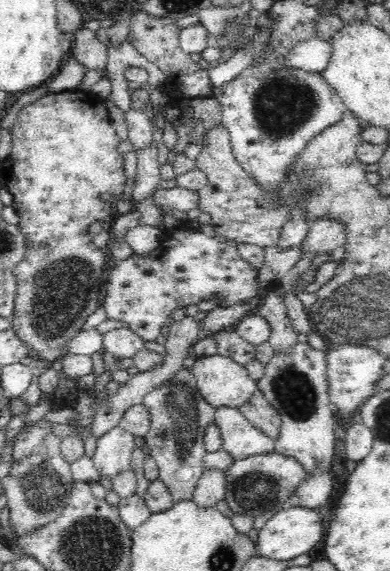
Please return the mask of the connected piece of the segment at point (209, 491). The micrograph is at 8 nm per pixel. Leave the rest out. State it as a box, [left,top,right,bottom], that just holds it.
[192,469,227,507]

